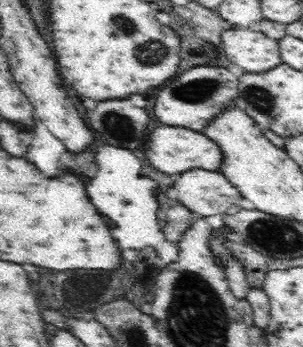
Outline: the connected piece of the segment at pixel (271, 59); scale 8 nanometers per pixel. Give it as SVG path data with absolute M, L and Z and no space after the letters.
M258 28L225 29L220 34L224 55L238 71L260 73L282 63L278 42Z

